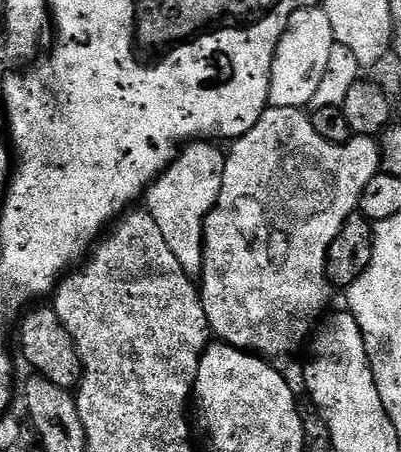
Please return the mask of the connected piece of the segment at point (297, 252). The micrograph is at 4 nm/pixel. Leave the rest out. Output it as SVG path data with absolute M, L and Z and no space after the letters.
M268 107L257 119L257 123L243 137L234 142L230 150L226 150L226 163L224 171L224 183L221 187L220 197L216 205L212 207L203 220L203 269L201 272L201 296L205 315L211 324L211 332L220 342L234 347L245 349L264 359L276 359L275 357L291 357L299 349L299 344L306 342L312 336L317 322L324 316L327 305L327 256L333 239L337 239L337 231L349 219L351 213L359 208L359 200L369 184L381 171L380 142L375 137L352 136L344 145L341 143L329 143L329 139L321 139L317 131L313 131L313 123L310 116L303 109L277 109Z

